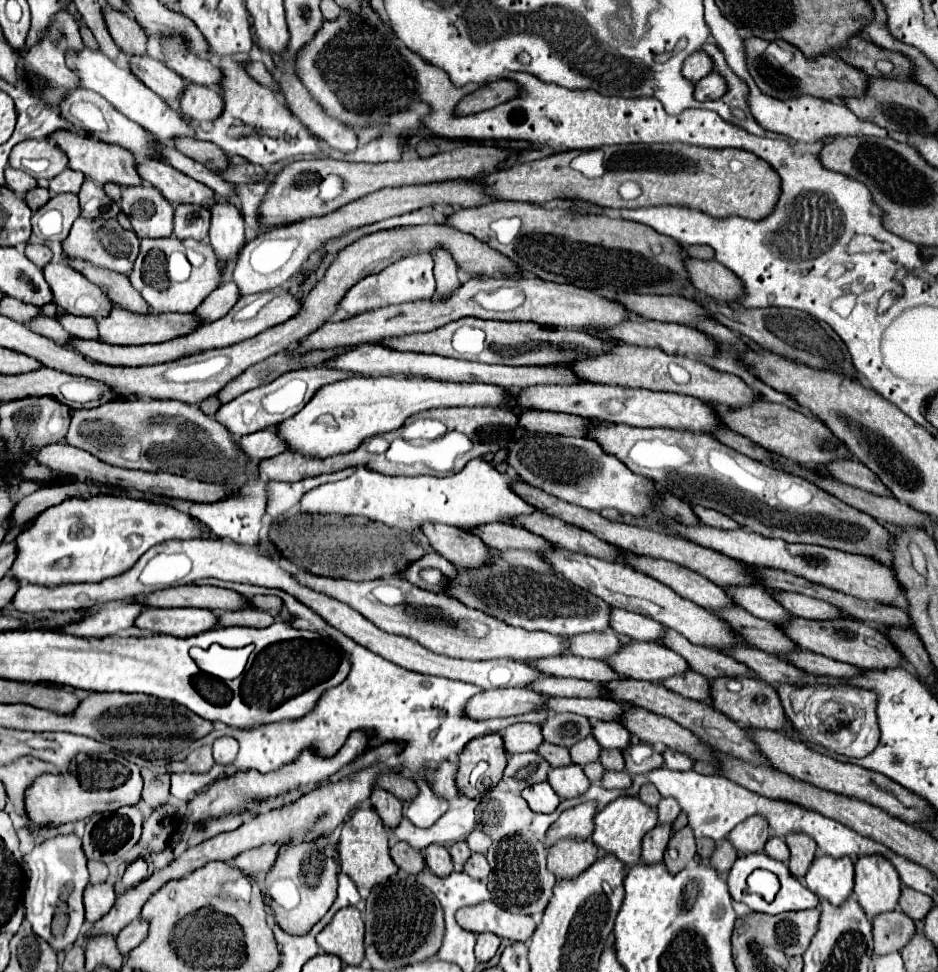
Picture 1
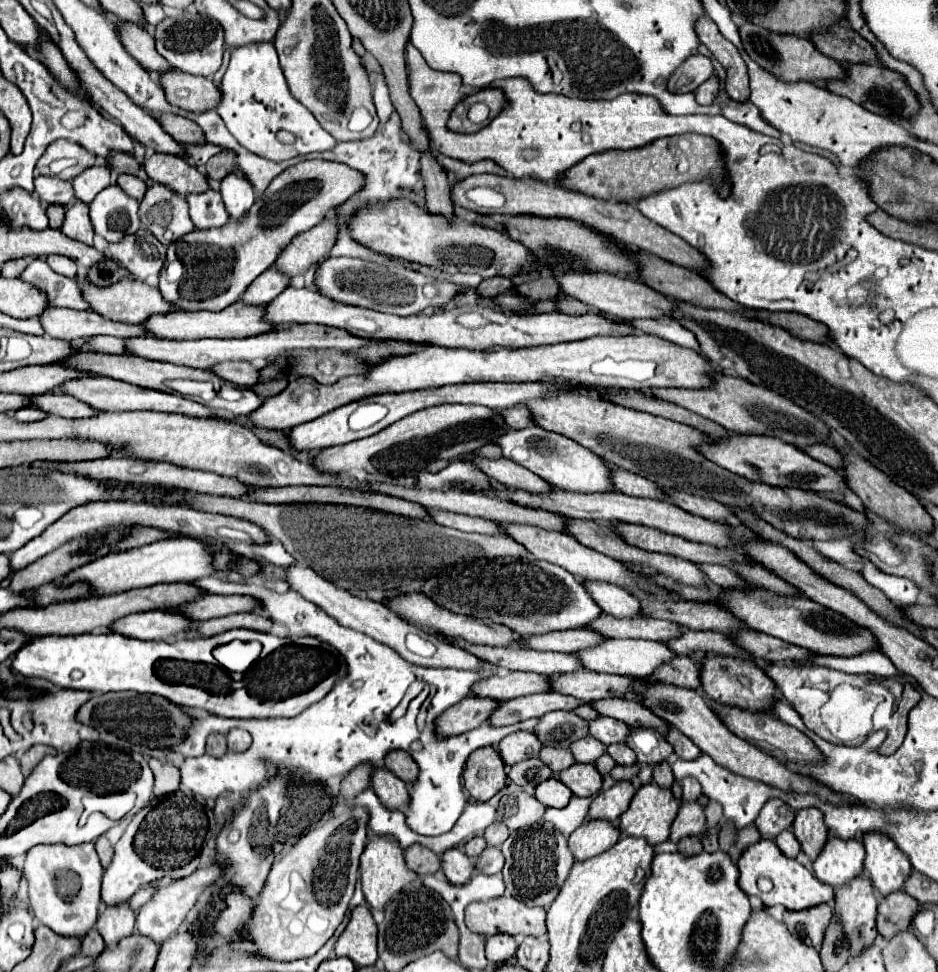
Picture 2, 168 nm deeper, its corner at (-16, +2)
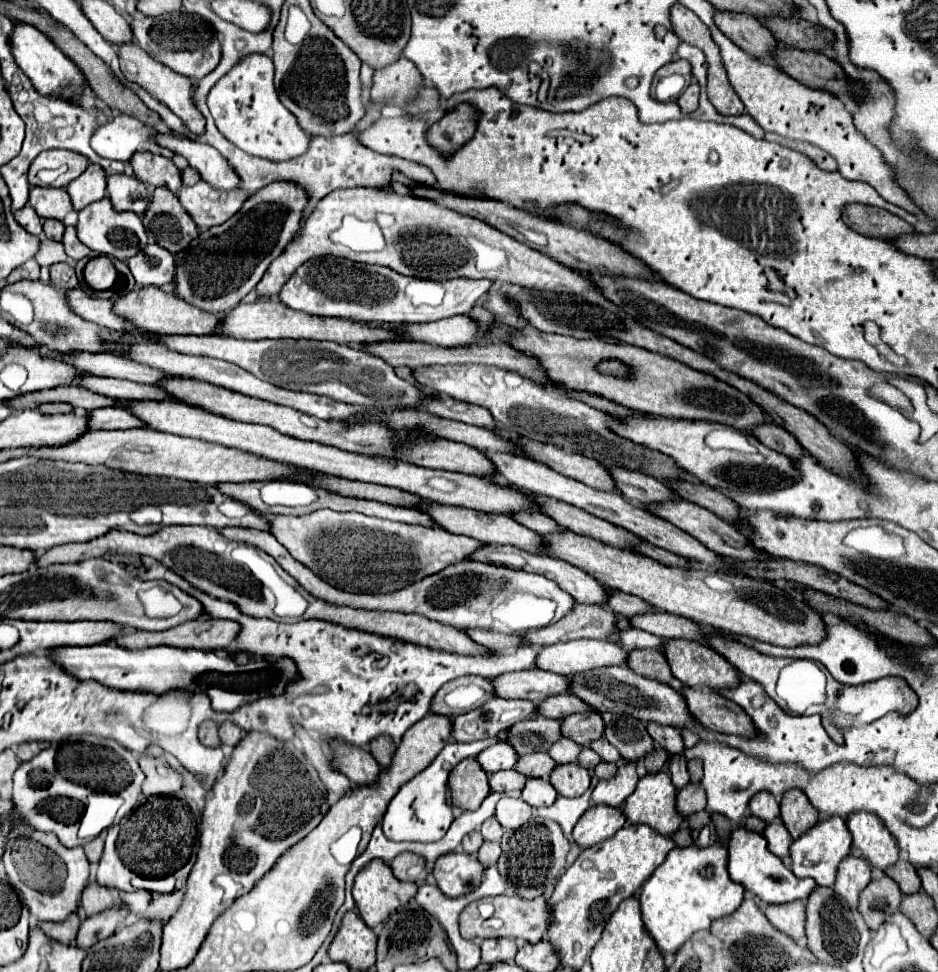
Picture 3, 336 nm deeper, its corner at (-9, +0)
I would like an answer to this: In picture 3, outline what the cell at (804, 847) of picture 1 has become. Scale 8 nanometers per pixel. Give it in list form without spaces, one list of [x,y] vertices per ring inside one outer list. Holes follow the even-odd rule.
[[[799,788],[787,790],[781,798],[781,804],[781,820],[791,838],[799,838],[809,826],[813,826],[813,822],[819,820],[817,810],[813,810],[809,798]]]

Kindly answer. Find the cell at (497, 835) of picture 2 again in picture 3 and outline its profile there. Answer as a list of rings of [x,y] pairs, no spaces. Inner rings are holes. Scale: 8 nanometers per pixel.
[[[489,818],[487,822],[483,822],[483,828],[481,828],[481,834],[485,840],[493,840],[493,842],[499,842],[501,836],[503,836],[503,826],[495,820],[495,818]]]

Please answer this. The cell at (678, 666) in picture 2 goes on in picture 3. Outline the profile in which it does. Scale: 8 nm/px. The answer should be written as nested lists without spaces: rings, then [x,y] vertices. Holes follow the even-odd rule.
[[[631,650],[627,654],[625,662],[633,672],[645,676],[645,678],[655,678],[663,684],[671,682],[671,670],[669,664],[665,662],[665,656],[661,650]]]

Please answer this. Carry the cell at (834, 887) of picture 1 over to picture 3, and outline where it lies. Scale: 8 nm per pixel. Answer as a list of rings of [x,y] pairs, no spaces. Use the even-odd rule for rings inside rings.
[[[829,816],[825,820],[819,820],[809,830],[801,834],[801,838],[791,842],[789,856],[791,856],[791,872],[797,878],[813,878],[819,886],[833,886],[835,874],[839,862],[851,852],[851,834],[847,830],[847,824],[839,816]]]

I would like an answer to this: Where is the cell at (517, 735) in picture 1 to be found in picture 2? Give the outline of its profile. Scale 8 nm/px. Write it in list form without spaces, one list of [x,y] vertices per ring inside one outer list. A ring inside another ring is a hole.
[[[518,730],[518,732],[510,734],[510,736],[506,736],[498,744],[498,752],[500,752],[506,766],[512,766],[516,762],[538,756],[540,748],[542,748],[540,738],[534,732],[524,732],[524,730]]]

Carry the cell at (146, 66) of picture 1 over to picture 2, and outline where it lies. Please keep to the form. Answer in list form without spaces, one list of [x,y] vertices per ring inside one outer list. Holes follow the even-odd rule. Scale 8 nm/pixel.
[[[116,20],[116,24],[118,24],[118,32],[120,32],[120,40],[122,40],[124,48],[128,50],[128,54],[134,60],[138,60],[138,64],[142,68],[156,72],[156,74],[172,70],[168,66],[168,62],[156,52],[154,38],[142,26],[120,22],[120,20]]]

